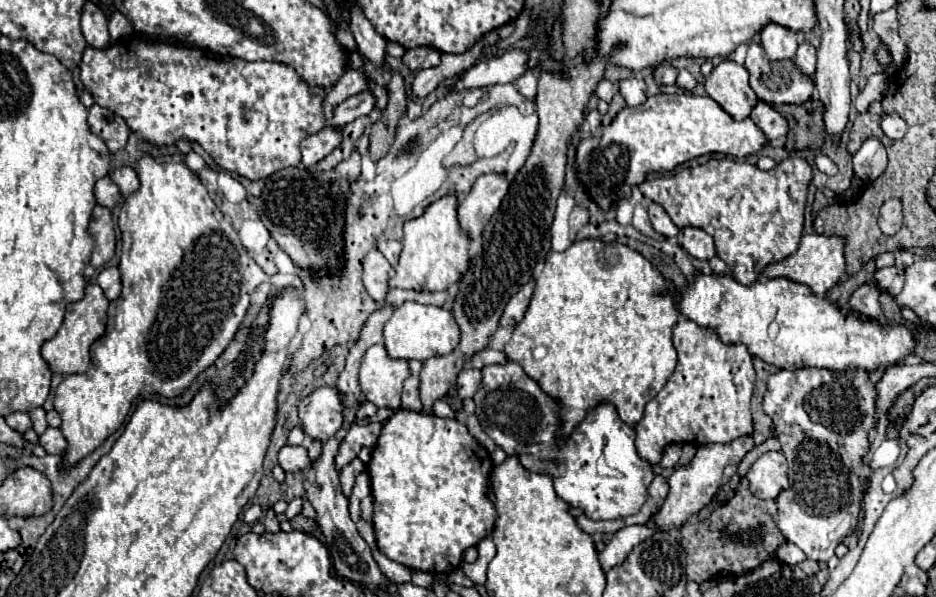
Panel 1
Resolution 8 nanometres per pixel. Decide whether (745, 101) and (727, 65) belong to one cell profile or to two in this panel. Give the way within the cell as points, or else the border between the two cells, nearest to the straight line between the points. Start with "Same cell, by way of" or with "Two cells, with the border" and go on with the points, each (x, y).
Same cell, by way of (725, 84)

